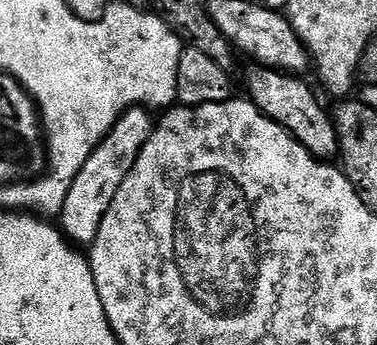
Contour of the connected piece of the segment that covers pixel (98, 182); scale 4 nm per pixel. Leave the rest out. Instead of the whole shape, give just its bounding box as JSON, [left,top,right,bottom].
[57,106,153,246]

